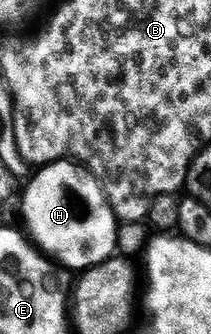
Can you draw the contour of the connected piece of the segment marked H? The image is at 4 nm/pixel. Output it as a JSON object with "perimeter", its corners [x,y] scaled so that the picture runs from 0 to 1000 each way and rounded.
{"perimeter":[[[332,479],[237,485],[227,497],[171,506],[152,521],[166,524],[109,581],[109,653],[128,662],[123,698],[209,763],[237,766],[284,799],[322,796],[327,805],[355,808],[351,814],[431,808],[460,790],[550,769],[545,734],[564,725],[573,677],[479,551],[408,497]]]}

